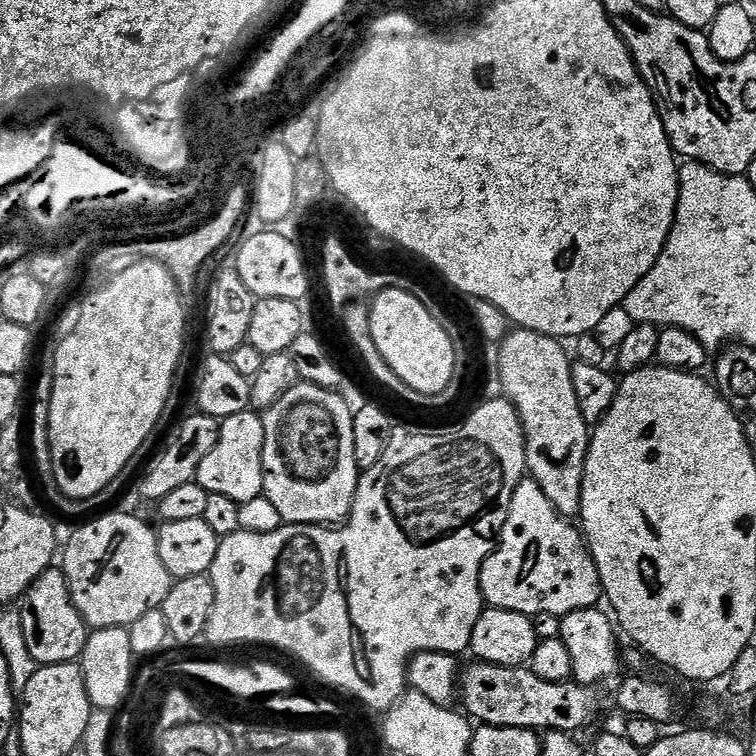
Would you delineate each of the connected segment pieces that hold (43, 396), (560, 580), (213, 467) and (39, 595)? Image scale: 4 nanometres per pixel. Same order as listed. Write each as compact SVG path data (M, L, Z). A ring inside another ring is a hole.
M44 366L44 369L42 369L40 372L40 377L38 377L36 380L36 401L34 401L32 404L32 420L30 416L30 419L26 424L27 431L30 433L30 460L34 465L34 472L38 477L39 487L42 489L42 492L42 487L44 487L44 492L46 495L48 495L49 502L52 503L62 515L73 516L73 518L76 519L76 522L83 521L85 518L95 518L105 512L111 512L117 507L117 505L119 505L116 503L118 503L119 500L131 490L131 488L133 491L133 469L131 467L124 468L122 470L122 474L118 474L118 478L114 478L114 482L110 482L110 486L103 488L102 491L100 491L100 494L94 498L75 500L66 494L62 494L62 490L54 478L54 462L52 461L52 451L50 450L50 434L48 433L48 427L50 426L50 406L48 403L52 397L53 386L54 370L51 368L51 366ZM34 463L36 463L36 468ZM38 475L40 475L40 480Z
M525 478L514 490L508 521L498 533L496 551L482 566L480 589L485 605L514 610L533 618L538 614L554 614L562 618L574 610L594 608L601 603L602 589L598 566L588 550L581 529L569 517L560 515L550 498L542 494L542 486L538 486L536 480Z
M247 410L220 420L220 433L214 450L206 454L202 466L198 466L195 481L210 494L226 494L236 504L245 504L264 494L264 422L261 413Z
M59 567L47 568L28 587L18 610L22 614L22 627L26 630L26 646L36 659L37 665L71 664L79 661L90 629L80 611L74 606L68 579Z

